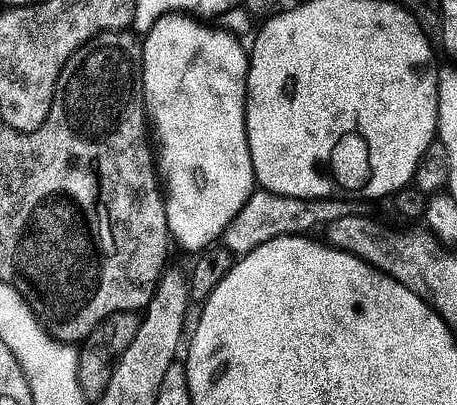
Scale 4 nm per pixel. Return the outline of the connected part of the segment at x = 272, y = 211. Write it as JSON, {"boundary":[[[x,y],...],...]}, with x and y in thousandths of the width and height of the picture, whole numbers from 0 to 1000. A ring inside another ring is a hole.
{"boundary":[[[578,467],[560,469],[543,491],[540,506],[516,531],[514,546],[486,580],[486,602],[512,627],[525,635],[545,630],[571,602],[602,593],[611,583],[665,580],[691,570],[694,560],[718,560],[733,546],[755,536],[801,533],[805,504],[786,491],[740,486],[735,491],[663,491],[619,486],[615,479],[597,479]]]}

